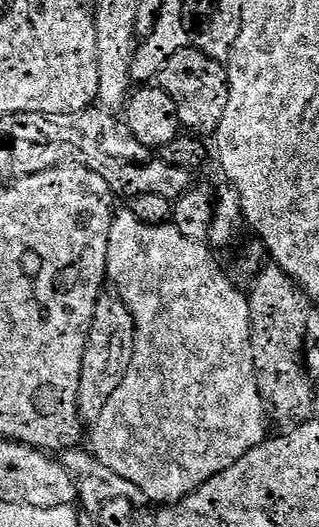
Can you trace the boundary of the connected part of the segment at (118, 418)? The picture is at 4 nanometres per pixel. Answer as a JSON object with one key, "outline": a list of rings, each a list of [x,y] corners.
{"outline":[[[131,210],[118,211],[113,218],[111,234],[109,235],[109,253],[107,254],[107,280],[119,295],[123,295],[136,312],[140,327],[137,332],[137,344],[134,346],[133,361],[123,382],[107,398],[101,407],[96,423],[92,425],[93,445],[91,451],[97,461],[107,466],[127,482],[133,484],[138,493],[146,496],[146,501],[154,500],[157,506],[178,504],[184,496],[190,496],[209,483],[211,478],[223,474],[223,470],[233,468],[243,454],[247,454],[255,446],[259,446],[267,439],[265,432],[265,412],[267,416],[267,401],[261,395],[261,388],[257,384],[257,358],[253,350],[253,324],[251,323],[251,310],[249,297],[240,292],[231,281],[225,277],[223,269],[217,265],[217,260],[212,256],[208,243],[200,239],[185,237],[172,223],[144,224]]]}

